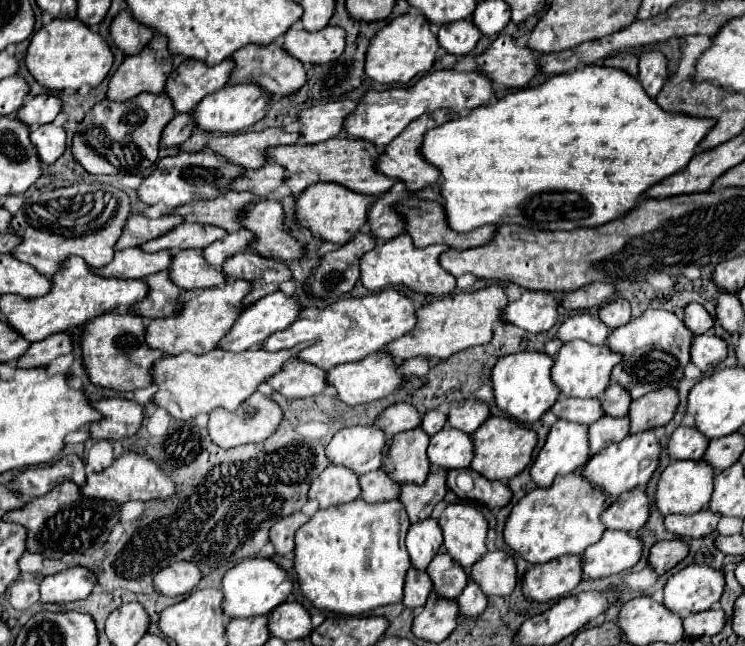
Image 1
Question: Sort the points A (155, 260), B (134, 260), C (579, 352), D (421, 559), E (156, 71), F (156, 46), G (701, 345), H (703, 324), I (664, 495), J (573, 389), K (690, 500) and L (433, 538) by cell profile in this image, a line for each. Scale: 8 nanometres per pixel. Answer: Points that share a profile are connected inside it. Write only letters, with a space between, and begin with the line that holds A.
A B
C J
D L
E F
G
H
I K

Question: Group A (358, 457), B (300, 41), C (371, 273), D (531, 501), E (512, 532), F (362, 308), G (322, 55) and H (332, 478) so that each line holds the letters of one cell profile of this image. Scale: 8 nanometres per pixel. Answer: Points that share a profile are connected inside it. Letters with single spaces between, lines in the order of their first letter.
A
B G
C
D E
F
H

